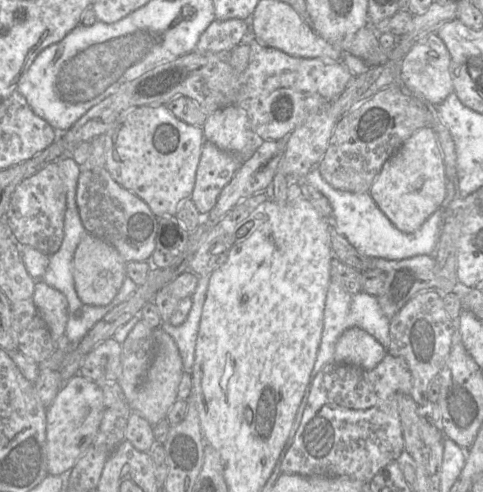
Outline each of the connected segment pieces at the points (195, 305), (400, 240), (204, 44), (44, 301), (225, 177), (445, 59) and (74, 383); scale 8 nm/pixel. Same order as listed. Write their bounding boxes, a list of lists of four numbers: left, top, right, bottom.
[[160,275,210,375],[305,168,442,260],[194,19,250,53],[32,280,68,343],[190,141,242,216],[399,33,454,105],[46,373,105,475]]

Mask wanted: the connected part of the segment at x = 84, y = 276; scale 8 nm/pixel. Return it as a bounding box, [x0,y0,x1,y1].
[73,233,126,306]

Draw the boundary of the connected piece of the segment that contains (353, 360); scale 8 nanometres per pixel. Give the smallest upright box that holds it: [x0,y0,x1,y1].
[334,327,387,370]

